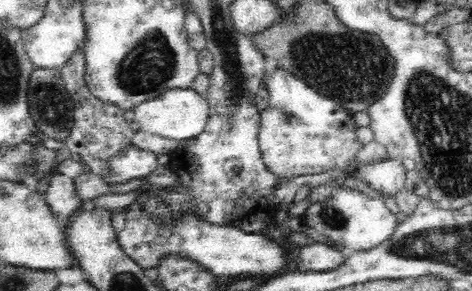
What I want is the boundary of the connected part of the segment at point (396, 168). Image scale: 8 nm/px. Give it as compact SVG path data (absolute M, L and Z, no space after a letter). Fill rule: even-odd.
M387 156L384 161L360 165L353 176L373 189L393 195L405 185L406 174L402 159Z

